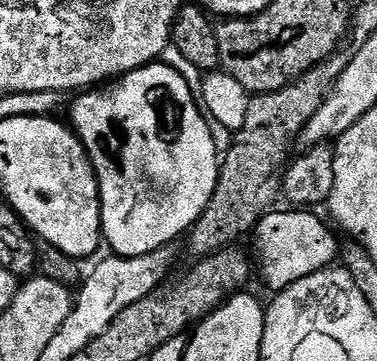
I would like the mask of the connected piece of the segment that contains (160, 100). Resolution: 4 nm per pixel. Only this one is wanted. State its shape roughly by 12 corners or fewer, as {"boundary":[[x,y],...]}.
{"boundary":[[179,68],[84,91],[74,132],[117,257],[171,246],[221,162]]}

